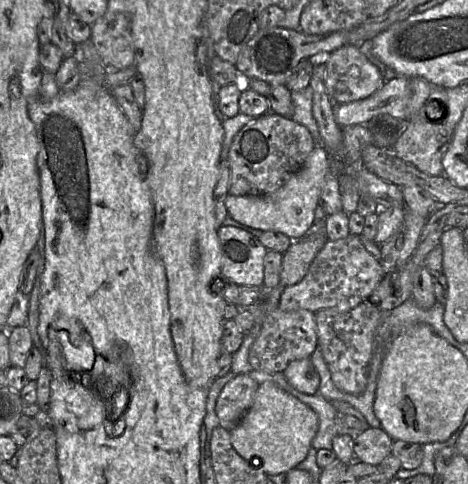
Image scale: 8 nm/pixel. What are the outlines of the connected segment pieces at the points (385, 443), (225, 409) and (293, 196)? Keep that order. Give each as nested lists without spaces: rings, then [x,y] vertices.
[[[368,428],[353,439],[355,458],[378,466],[392,453],[394,440],[382,428]]]
[[[238,374],[228,382],[216,403],[219,426],[233,430],[251,407],[258,387],[248,374]]]
[[[316,145],[302,167],[278,190],[264,195],[233,196],[228,194],[225,200],[228,216],[244,226],[258,229],[263,232],[280,232],[288,236],[292,241],[300,240],[310,232],[314,225],[315,209],[318,205],[326,175],[329,171],[330,154],[325,147]]]

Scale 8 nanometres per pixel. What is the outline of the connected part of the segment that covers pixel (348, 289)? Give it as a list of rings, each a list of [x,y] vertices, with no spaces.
[[[349,234],[343,239],[329,240],[311,263],[305,277],[297,284],[284,288],[278,308],[313,313],[329,308],[348,311],[368,300],[384,276],[380,261],[366,250],[359,235]]]

